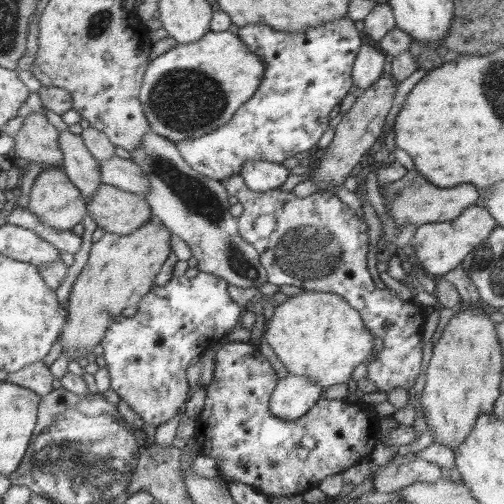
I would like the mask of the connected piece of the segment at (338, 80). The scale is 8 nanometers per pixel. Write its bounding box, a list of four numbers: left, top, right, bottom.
[176,16,362,182]

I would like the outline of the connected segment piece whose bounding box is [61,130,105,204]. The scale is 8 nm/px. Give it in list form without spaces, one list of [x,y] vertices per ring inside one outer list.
[[[67,130],[61,132],[61,151],[65,151],[62,170],[76,184],[88,204],[105,184],[101,175],[102,162],[87,149],[81,135]]]

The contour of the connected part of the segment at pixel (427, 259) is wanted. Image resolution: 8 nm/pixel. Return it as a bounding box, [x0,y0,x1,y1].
[409,204,496,276]

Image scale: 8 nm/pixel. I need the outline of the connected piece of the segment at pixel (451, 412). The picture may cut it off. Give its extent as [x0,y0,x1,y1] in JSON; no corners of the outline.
[419,306,503,452]

